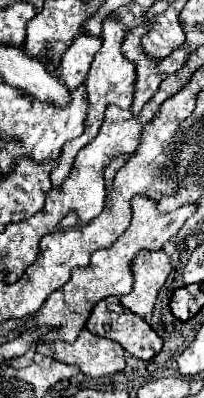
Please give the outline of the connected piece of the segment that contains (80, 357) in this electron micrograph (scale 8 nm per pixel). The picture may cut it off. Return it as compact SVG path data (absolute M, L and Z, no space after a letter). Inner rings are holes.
M82 329L74 343L40 343L38 353L48 355L60 363L80 367L90 377L106 377L124 369L124 349L106 337L94 337L88 329Z

